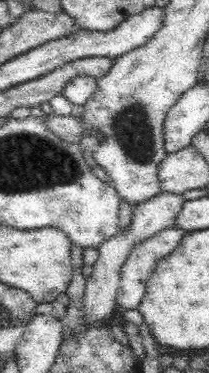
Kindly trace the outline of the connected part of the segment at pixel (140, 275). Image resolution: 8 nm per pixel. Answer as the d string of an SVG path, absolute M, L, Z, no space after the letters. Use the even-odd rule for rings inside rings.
M177 226L166 227L135 245L120 271L120 283L116 303L121 311L138 309L146 293L146 281L157 262L171 253L186 234Z

